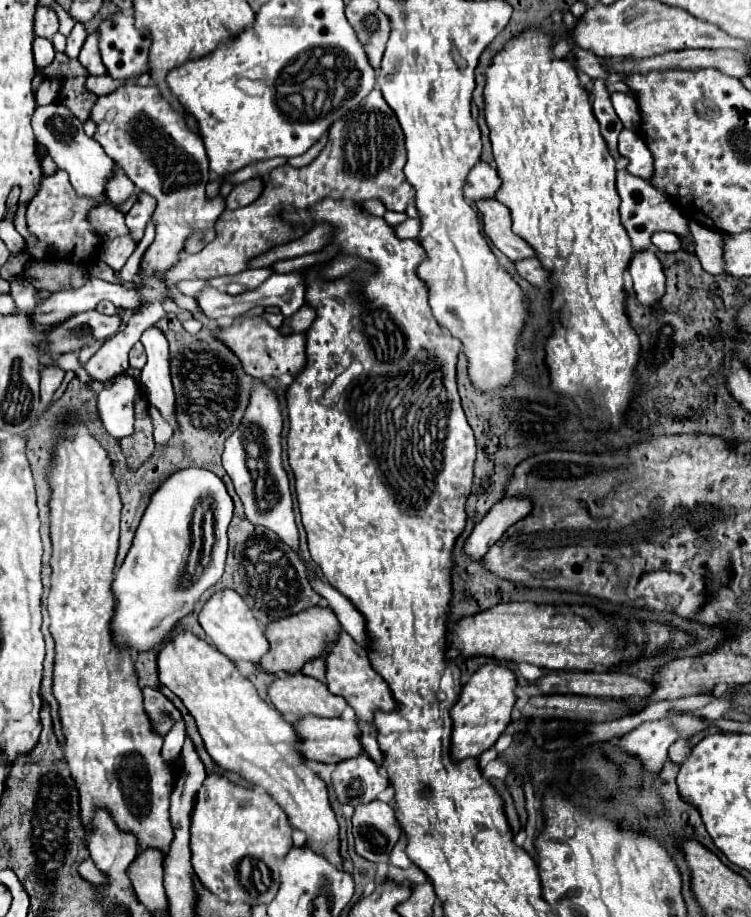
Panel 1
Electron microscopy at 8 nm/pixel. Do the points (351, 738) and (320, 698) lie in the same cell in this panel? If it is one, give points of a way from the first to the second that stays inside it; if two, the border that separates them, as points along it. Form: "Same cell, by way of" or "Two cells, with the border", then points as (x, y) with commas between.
Two cells, with the border (294, 723), (297, 723), (301, 718), (307, 717), (308, 715), (320, 716), (321, 718), (338, 718), (341, 717), (341, 714), (348, 705)

